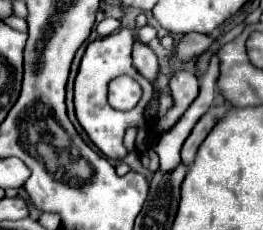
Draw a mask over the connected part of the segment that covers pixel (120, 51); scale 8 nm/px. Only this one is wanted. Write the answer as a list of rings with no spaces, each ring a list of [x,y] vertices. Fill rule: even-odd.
[[[121,28],[105,38],[97,38],[87,46],[87,50],[81,58],[79,74],[75,78],[75,114],[77,114],[77,120],[83,126],[83,130],[87,132],[89,140],[107,158],[115,158],[115,160],[123,160],[127,156],[127,150],[123,150],[123,136],[125,136],[125,130],[129,126],[137,126],[137,142],[151,140],[151,132],[143,120],[143,110],[145,110],[145,104],[153,96],[153,86],[135,70],[133,60],[131,60],[131,52],[133,52],[133,32],[129,28]],[[121,74],[135,78],[143,88],[143,98],[129,112],[111,110],[111,106],[105,102],[105,90],[107,90],[109,80],[113,80],[115,76],[121,76]]]

